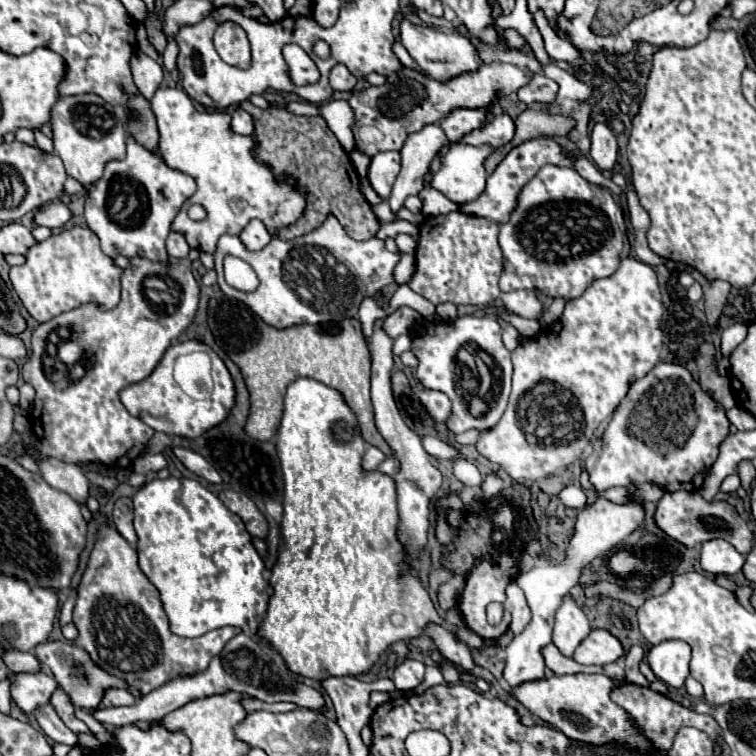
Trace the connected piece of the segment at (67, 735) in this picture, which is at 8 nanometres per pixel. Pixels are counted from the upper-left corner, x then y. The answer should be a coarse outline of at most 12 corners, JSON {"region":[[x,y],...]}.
{"region":[[51,703],[37,707],[35,717],[47,737],[69,747],[77,735],[59,719]]}

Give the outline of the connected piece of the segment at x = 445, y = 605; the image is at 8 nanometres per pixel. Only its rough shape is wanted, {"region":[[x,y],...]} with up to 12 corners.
{"region":[[454,575],[438,590],[444,610],[456,607],[466,575]]}

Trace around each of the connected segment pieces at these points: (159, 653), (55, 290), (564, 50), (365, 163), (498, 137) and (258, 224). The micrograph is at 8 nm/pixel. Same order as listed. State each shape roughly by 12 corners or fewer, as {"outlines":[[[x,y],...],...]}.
{"outlines":[[[105,517],[73,611],[83,647],[147,695],[207,669],[241,629],[173,635]],[[91,229],[33,245],[11,283],[39,323],[119,303],[121,273]],[[541,9],[535,23],[545,49],[553,59],[573,67],[585,65],[581,55],[565,37],[559,37]],[[351,151],[351,161],[361,177],[367,175],[369,157]],[[507,113],[493,117],[463,141],[489,143],[495,149],[509,143],[515,123]],[[259,219],[249,221],[239,237],[247,249],[263,249],[271,241]]]}

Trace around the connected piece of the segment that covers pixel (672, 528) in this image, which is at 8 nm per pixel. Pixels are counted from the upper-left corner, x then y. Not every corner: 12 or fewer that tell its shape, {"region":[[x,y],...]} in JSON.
{"region":[[665,493],[653,519],[685,547],[729,541],[741,555],[753,533],[727,501]]}

